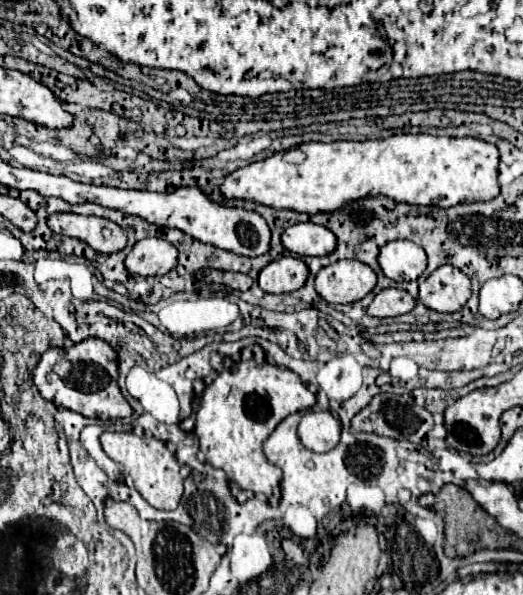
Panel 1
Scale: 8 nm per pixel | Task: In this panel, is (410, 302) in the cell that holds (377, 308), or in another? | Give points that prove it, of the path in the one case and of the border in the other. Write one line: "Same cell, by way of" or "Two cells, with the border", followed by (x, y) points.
Same cell, by way of (382, 309)

